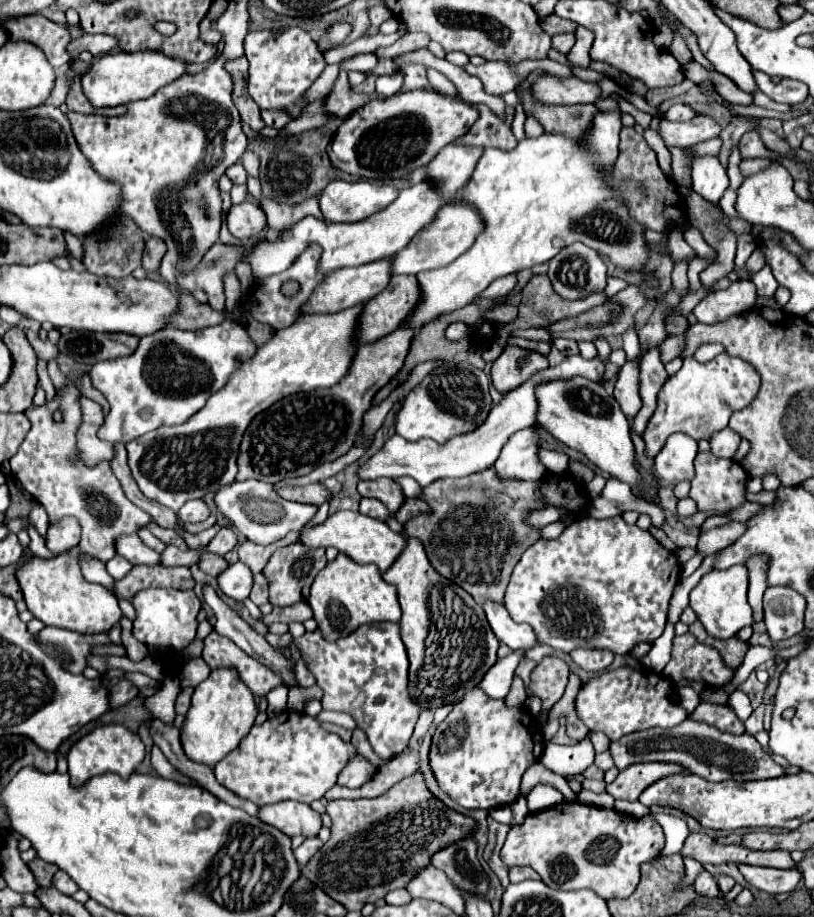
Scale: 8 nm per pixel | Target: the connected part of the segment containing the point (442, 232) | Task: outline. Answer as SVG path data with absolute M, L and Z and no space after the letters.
M447 204L447 208L439 210L439 216L435 216L435 222L427 224L427 228L421 228L415 234L415 240L403 248L403 252L397 252L391 258L391 272L393 274L417 274L423 270L443 268L451 264L457 256L461 256L465 250L469 250L477 238L477 234L483 230L483 222L475 208L469 208L465 204Z

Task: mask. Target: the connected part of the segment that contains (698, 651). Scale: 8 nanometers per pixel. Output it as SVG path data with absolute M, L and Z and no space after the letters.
M691 632L673 638L673 652L669 664L661 672L671 682L703 682L707 686L719 686L721 680L731 680L733 670L723 664L719 652L711 646L699 644Z

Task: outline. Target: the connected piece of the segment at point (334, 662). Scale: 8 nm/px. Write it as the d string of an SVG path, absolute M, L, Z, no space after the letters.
M399 622L363 624L363 628L351 632L351 636L335 642L323 640L317 628L295 638L293 646L323 690L321 704L325 710L339 710L353 716L357 728L367 734L379 758L391 758L405 750L419 718L419 706L407 694L409 660L399 636Z

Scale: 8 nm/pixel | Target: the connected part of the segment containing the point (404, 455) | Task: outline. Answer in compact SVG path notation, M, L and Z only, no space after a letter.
M567 356L559 366L539 372L529 382L515 388L513 392L507 392L505 398L491 408L487 420L475 432L455 436L447 444L437 444L435 440L429 440L429 438L423 438L417 442L407 442L405 438L395 434L385 442L385 446L377 454L373 454L365 464L359 466L357 476L359 476L359 480L377 480L377 478L397 480L401 476L411 476L421 486L427 486L439 478L465 478L469 474L483 472L483 470L491 468L493 462L499 458L499 452L507 444L511 434L515 434L517 430L529 428L529 424L531 426L535 424L535 406L537 406L535 384L539 384L543 380L557 380L557 378L571 378L571 376L585 376L593 382L601 382L601 376L603 376L601 358L585 360L581 356Z

